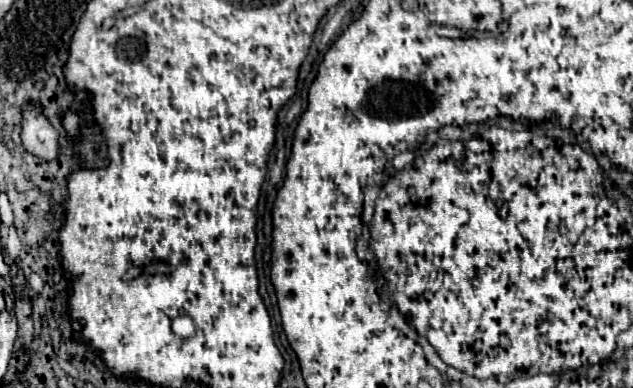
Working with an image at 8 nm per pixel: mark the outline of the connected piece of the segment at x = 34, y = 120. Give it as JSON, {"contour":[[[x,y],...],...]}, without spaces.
{"contour":[[[36,106],[26,108],[22,124],[22,144],[28,152],[42,160],[54,160],[58,154],[58,132]]]}

